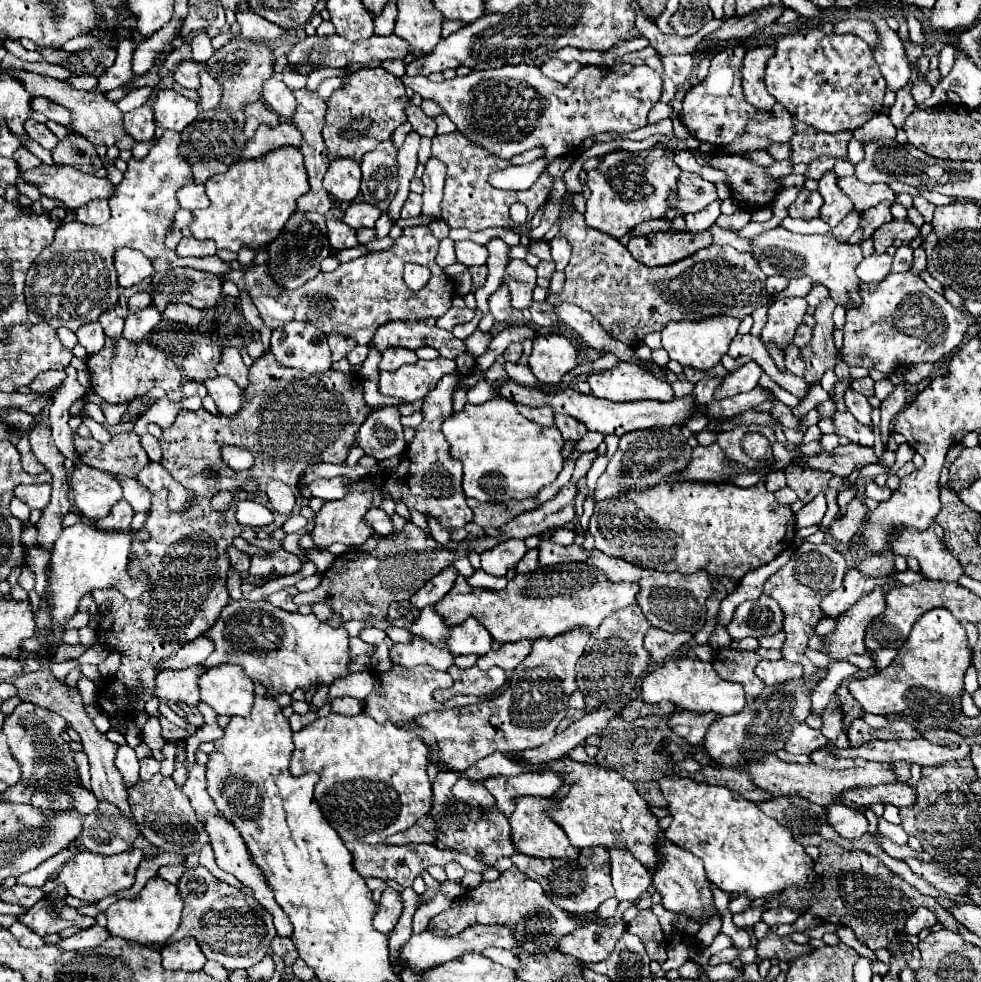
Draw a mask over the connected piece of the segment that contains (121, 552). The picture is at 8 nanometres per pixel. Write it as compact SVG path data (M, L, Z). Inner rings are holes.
M75 523L65 527L51 551L51 569L49 569L49 589L47 589L47 609L51 617L51 627L65 625L79 611L79 603L87 593L95 589L115 587L127 599L137 599L145 591L145 583L127 573L133 531L103 531L91 523Z

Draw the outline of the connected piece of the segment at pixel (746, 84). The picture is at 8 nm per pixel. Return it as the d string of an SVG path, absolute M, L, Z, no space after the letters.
M775 47L749 49L743 61L743 93L753 107L763 111L771 111L775 105L775 97L769 95L763 81L767 61L773 57L773 53Z

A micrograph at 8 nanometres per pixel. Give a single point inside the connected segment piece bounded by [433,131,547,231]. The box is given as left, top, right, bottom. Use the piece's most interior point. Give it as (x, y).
(470, 201)

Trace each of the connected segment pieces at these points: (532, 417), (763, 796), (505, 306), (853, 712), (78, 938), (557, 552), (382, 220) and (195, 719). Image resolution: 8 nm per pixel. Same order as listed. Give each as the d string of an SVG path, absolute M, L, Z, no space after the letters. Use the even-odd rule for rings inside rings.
M517 405L519 413L523 417L527 417L529 421L533 423L539 423L539 425L545 425L545 427L551 427L553 425L553 409L549 407L541 407L541 409L529 409L525 405Z
M703 767L701 773L689 775L693 781L707 781L713 785L723 785L735 793L739 793L747 801L769 801L773 795L769 791L757 789L753 779L745 771L731 771L731 769L717 769L717 767Z
M501 285L491 297L489 297L489 311L495 317L495 321L503 323L511 317L511 303L509 303L509 289L505 289L505 285Z
M843 683L839 689L837 689L837 695L839 695L839 701L841 701L841 711L843 711L843 729L847 731L851 727L851 721L853 719L859 719L863 717L863 709L859 707L859 703L851 697L847 685Z
M93 925L89 929L83 929L79 933L75 933L73 937L67 939L59 939L55 945L61 949L69 949L69 951L83 951L83 949L93 949L97 945L101 945L105 939L109 937L107 929Z
M549 539L539 543L539 565L559 565L559 563L571 563L571 561L587 561L587 555L583 553L581 545L559 545Z
M388 210L382 212L380 218L377 221L377 237L382 238L389 234L390 229L392 228L392 223L390 221L390 216Z
M177 703L177 707L181 707L181 711L185 713L185 721L189 723L189 725L195 725L195 727L203 727L205 725L205 721L203 721L203 717L201 717L201 713L199 713L199 709L197 707L191 707L191 705L185 705L185 703Z

